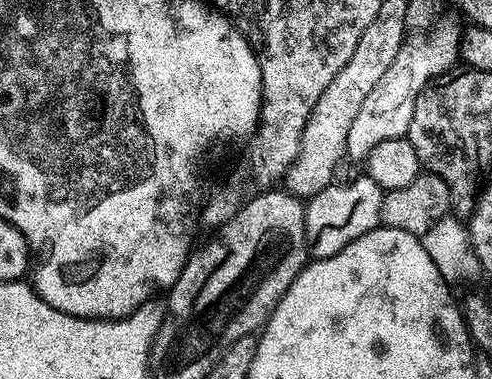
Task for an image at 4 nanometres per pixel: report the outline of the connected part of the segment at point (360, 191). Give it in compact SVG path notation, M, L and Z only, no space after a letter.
M360 175L353 181L344 181L327 185L322 191L318 191L318 195L307 198L304 207L304 246L308 249L309 258L329 257L330 255L338 255L338 251L342 251L342 247L346 247L346 243L354 243L354 239L358 239L358 235L366 235L372 229L380 225L380 208L382 207L382 199L385 190L378 187L378 183L374 183L374 179L370 179L366 175Z

